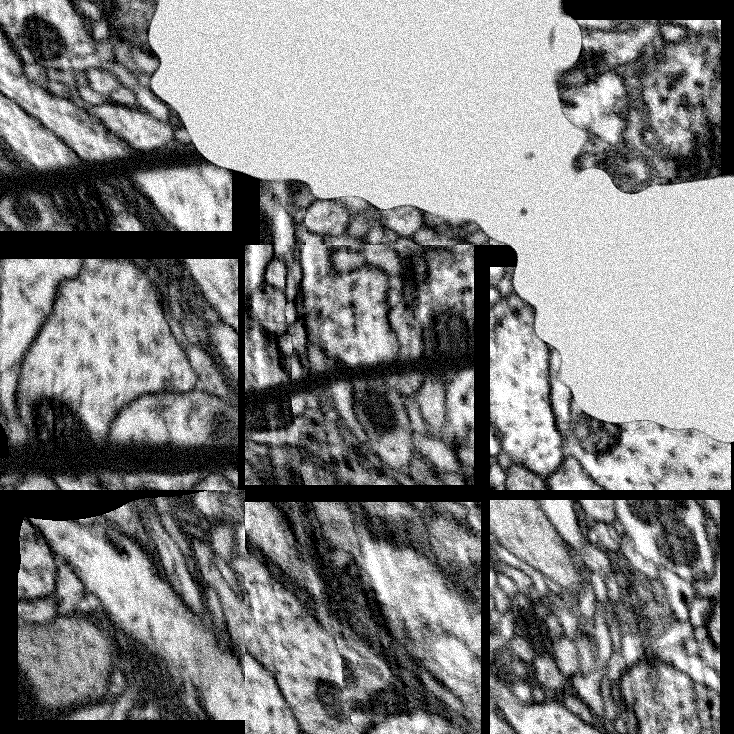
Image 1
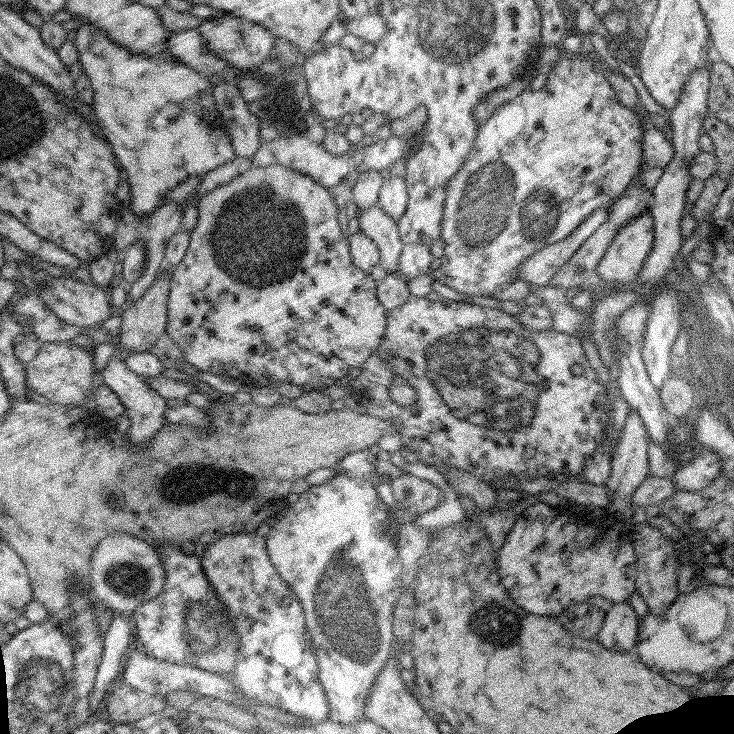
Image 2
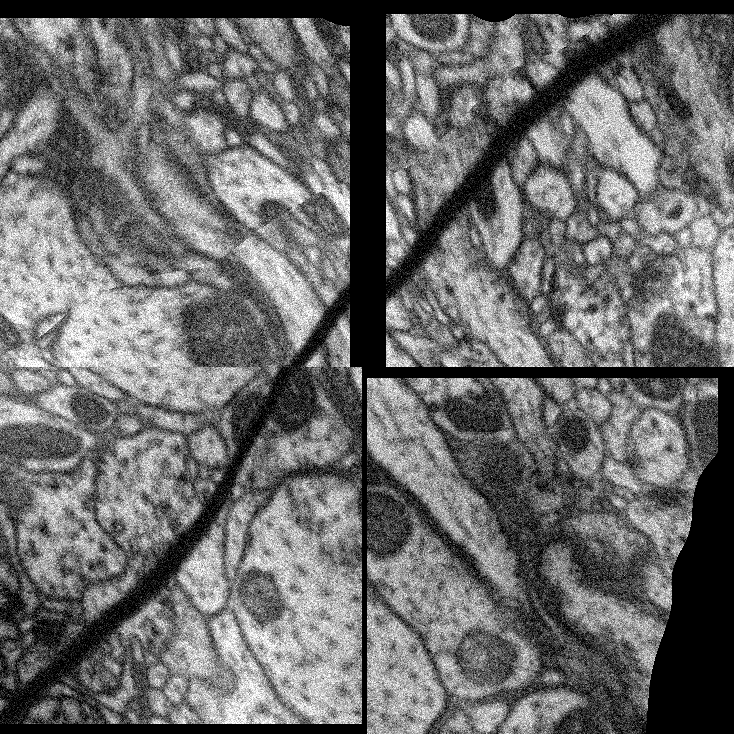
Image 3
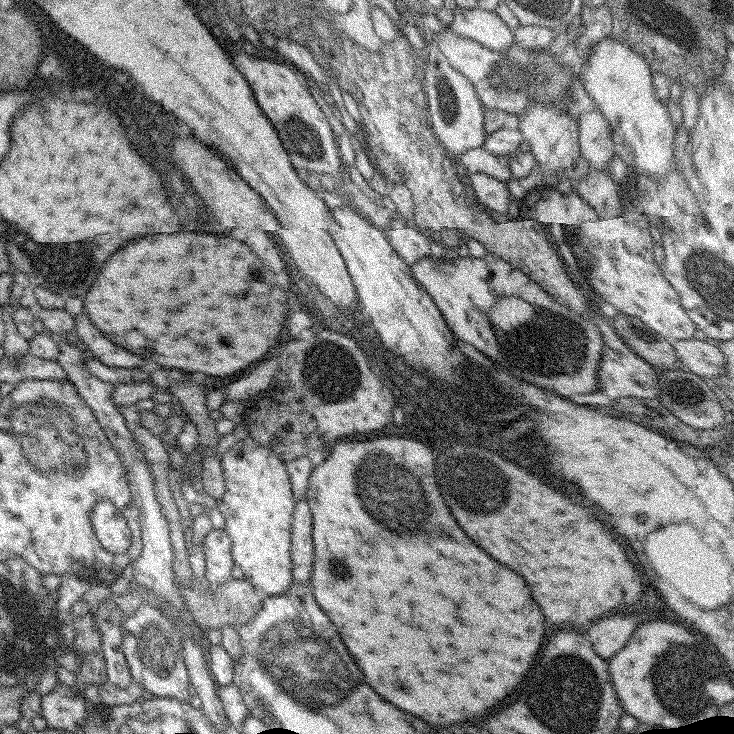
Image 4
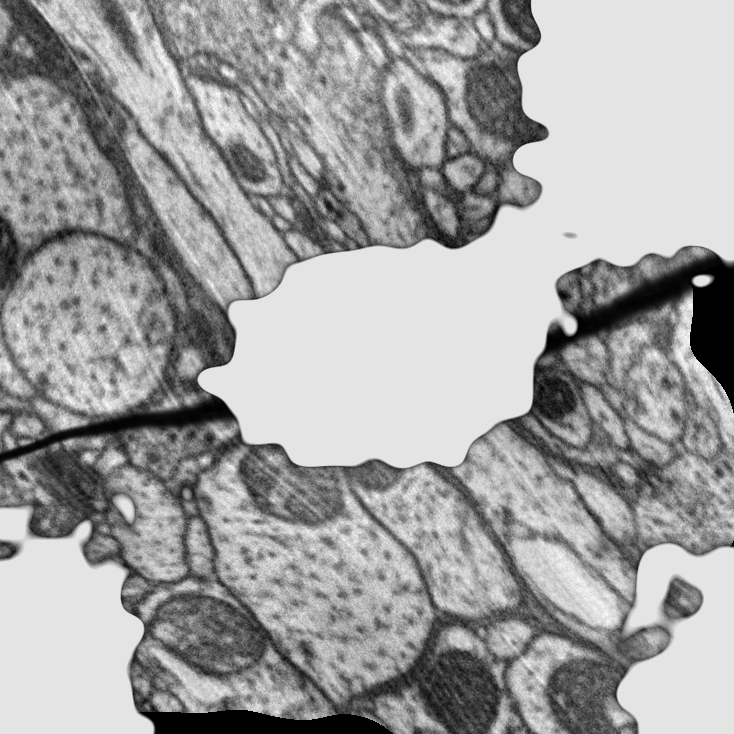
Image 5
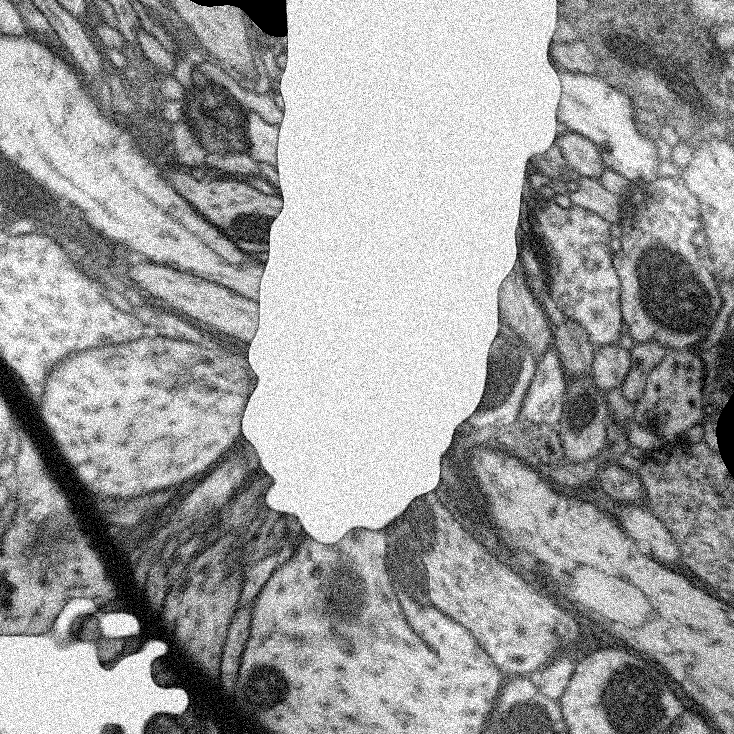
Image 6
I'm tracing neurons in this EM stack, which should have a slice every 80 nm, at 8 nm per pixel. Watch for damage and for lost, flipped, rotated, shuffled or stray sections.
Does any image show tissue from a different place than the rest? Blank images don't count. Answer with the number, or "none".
2

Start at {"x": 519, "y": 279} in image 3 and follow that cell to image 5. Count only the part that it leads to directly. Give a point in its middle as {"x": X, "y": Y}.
{"x": 442, "y": 211}

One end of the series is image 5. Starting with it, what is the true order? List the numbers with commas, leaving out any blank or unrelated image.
5, 4, 6, 1, 3

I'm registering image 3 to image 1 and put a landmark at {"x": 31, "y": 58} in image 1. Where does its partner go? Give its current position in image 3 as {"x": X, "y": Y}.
{"x": 307, "y": 222}

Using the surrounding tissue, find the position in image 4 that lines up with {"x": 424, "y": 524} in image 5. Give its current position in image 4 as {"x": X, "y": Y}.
{"x": 534, "y": 546}

